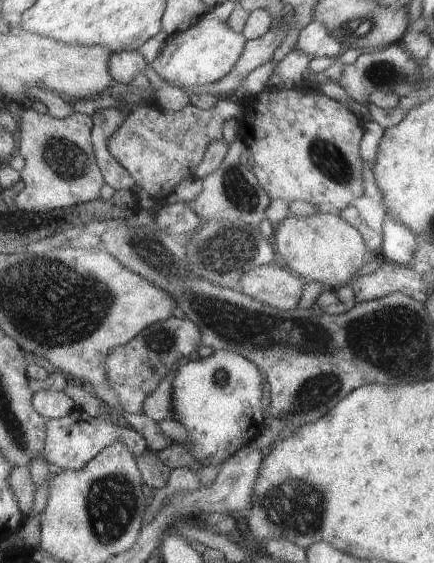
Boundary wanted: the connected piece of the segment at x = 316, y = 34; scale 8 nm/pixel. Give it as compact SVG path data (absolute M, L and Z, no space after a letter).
M312 21L302 31L297 41L297 49L306 52L310 58L330 57L337 60L344 47L331 34L331 28L321 21Z

